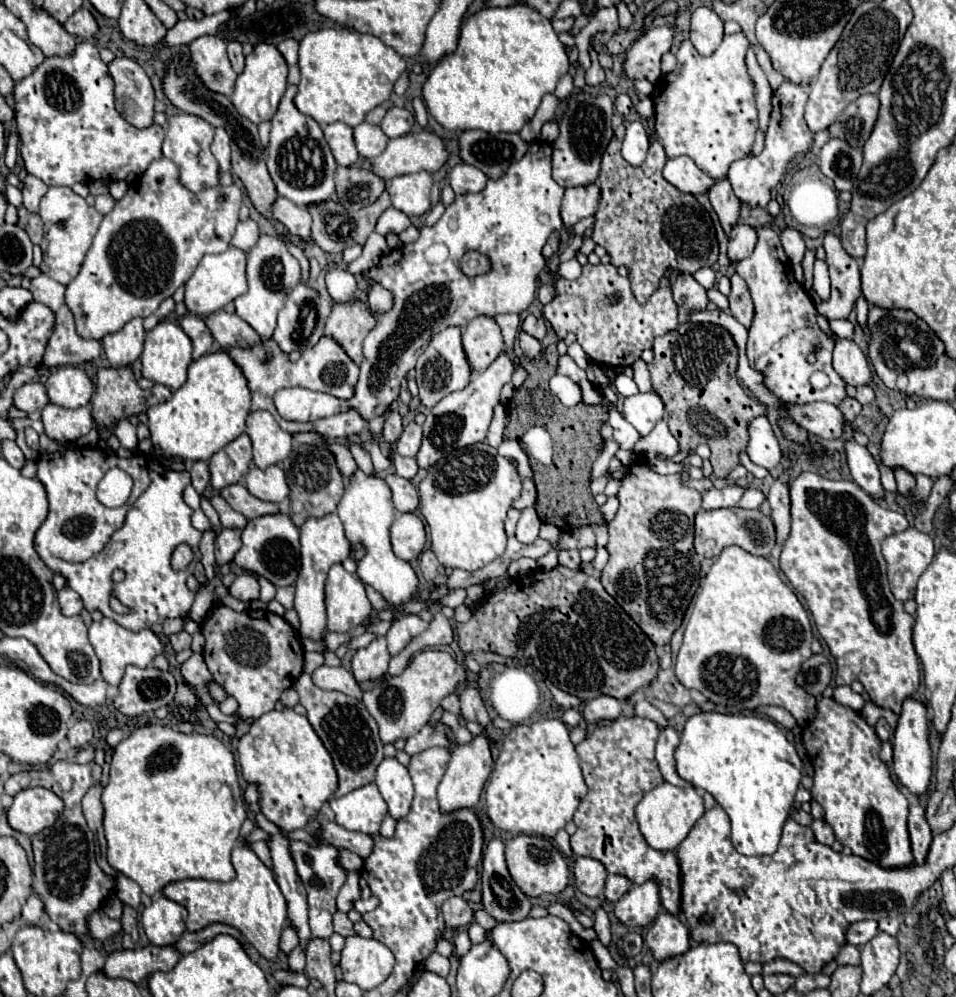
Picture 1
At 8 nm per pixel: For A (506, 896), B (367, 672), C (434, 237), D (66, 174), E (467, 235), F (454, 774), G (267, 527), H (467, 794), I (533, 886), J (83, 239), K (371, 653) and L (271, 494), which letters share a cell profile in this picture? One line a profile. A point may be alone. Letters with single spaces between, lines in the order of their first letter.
A
B K
C E
D
F H
G
I
J
L

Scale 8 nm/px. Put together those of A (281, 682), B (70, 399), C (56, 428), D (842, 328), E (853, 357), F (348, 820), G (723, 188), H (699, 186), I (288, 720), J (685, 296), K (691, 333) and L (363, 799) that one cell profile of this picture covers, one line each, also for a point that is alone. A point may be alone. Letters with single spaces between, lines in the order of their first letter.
A
B
C
D
E
F L
G
H
I
J
K

